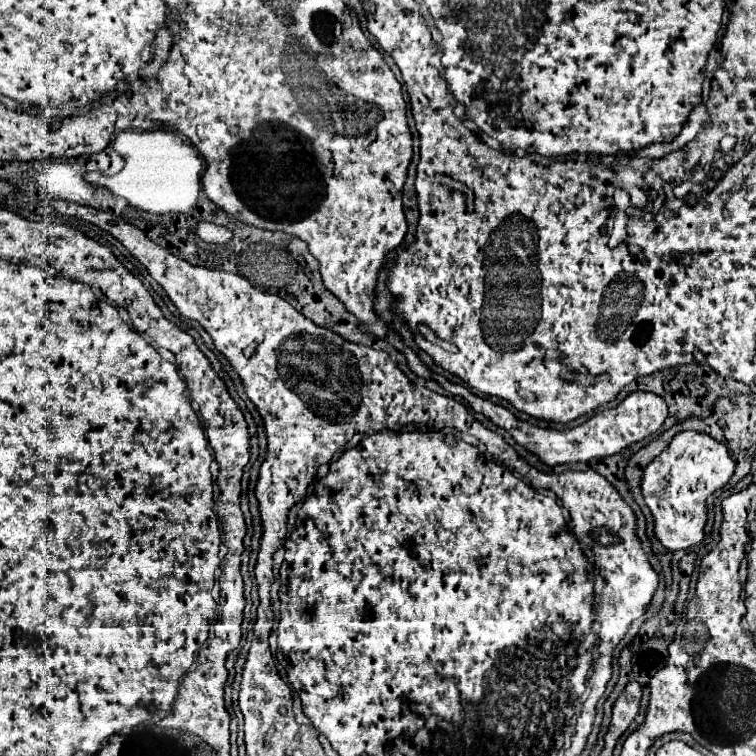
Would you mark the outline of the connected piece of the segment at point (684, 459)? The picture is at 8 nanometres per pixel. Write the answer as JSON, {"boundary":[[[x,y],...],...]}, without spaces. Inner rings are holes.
{"boundary":[[[683,431],[673,437],[669,447],[657,455],[643,471],[641,491],[655,519],[655,537],[669,551],[689,549],[705,539],[707,523],[707,497],[733,477],[735,463],[723,443],[711,439],[705,433]],[[685,439],[685,447],[681,447]]]}

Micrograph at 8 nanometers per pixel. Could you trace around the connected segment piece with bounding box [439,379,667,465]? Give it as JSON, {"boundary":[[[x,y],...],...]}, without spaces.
{"boundary":[[[439,379],[439,383],[441,383],[451,395],[457,395],[457,397],[465,399],[465,401],[471,405],[473,411],[483,413],[483,415],[489,417],[497,427],[509,431],[511,437],[513,437],[521,447],[525,447],[527,451],[535,453],[545,465],[585,463],[585,461],[591,461],[591,459],[601,459],[601,457],[615,455],[615,453],[619,453],[621,449],[629,447],[631,443],[643,441],[645,437],[657,433],[659,427],[663,425],[663,421],[667,419],[667,405],[665,405],[665,401],[663,401],[659,395],[655,395],[655,393],[645,393],[645,391],[633,391],[633,393],[629,393],[617,407],[599,411],[597,415],[593,415],[589,421],[585,421],[585,423],[579,425],[579,427],[559,431],[559,429],[547,429],[547,427],[531,425],[531,423],[527,423],[527,421],[519,421],[509,409],[505,409],[505,407],[501,407],[501,405],[495,405],[495,403],[491,403],[489,399],[483,399],[483,397],[473,395],[469,389],[465,389],[465,387],[459,385],[459,383],[451,383],[451,381],[447,381],[447,379]]]}

